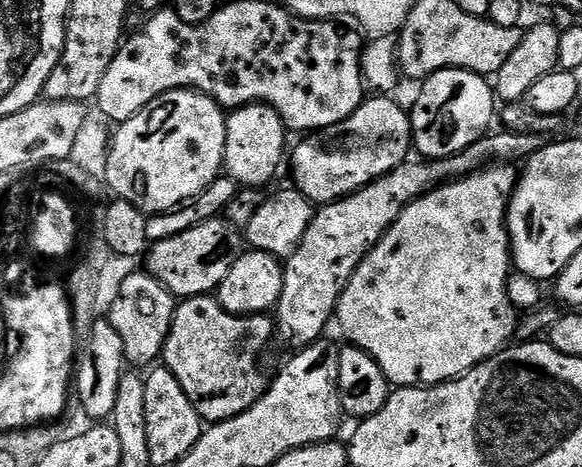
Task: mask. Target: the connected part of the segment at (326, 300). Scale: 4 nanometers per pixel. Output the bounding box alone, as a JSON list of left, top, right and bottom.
[274,129,552,345]

